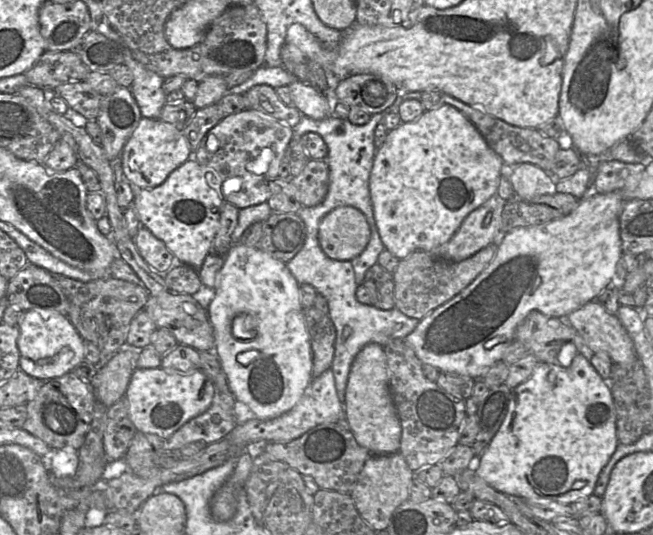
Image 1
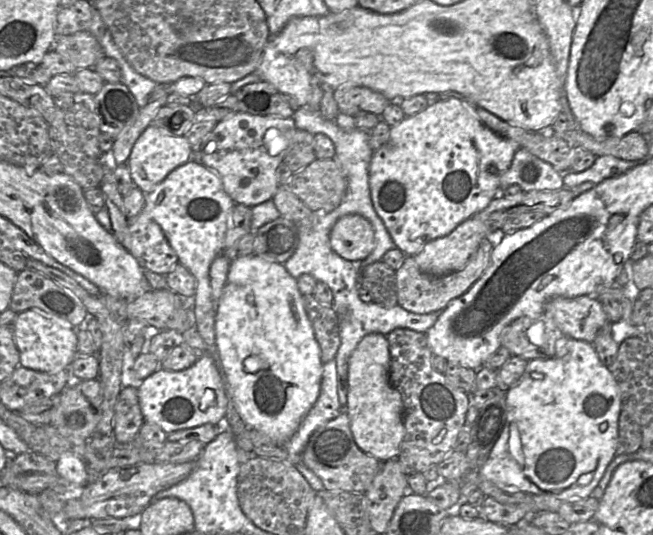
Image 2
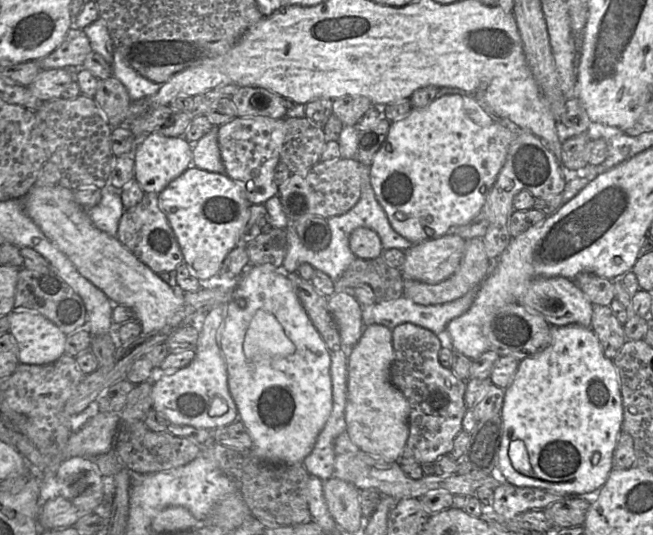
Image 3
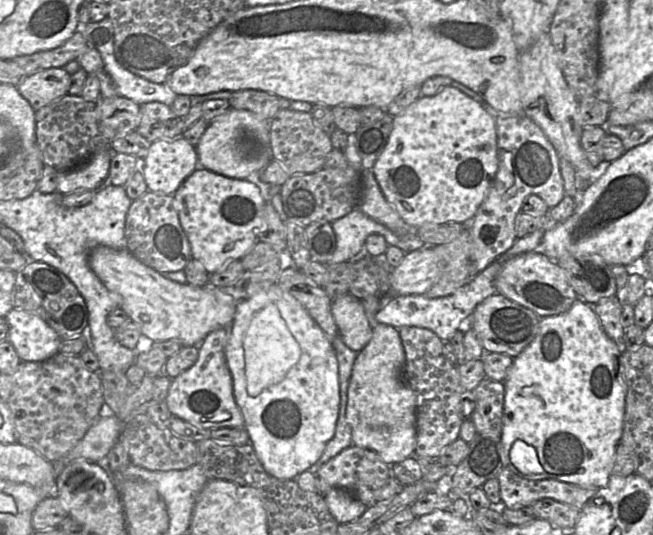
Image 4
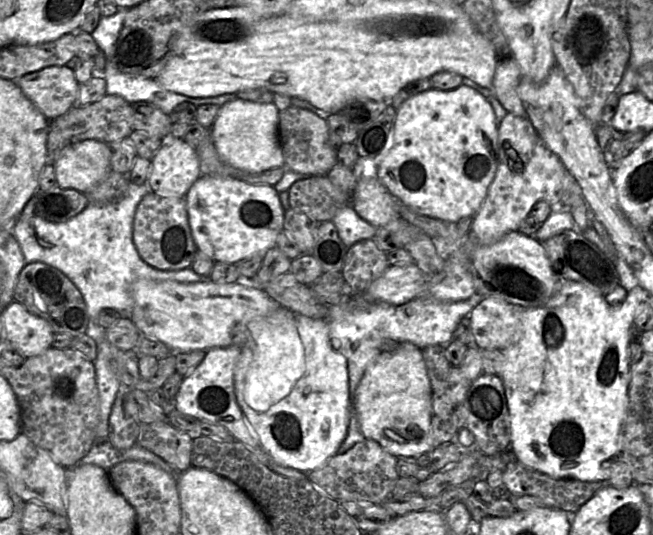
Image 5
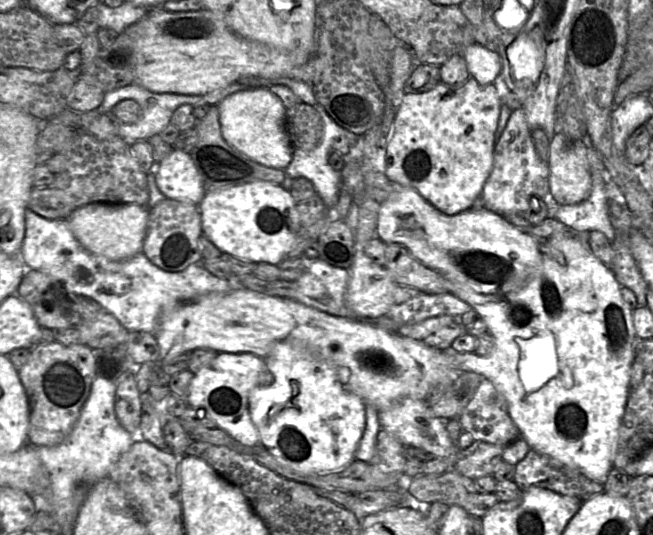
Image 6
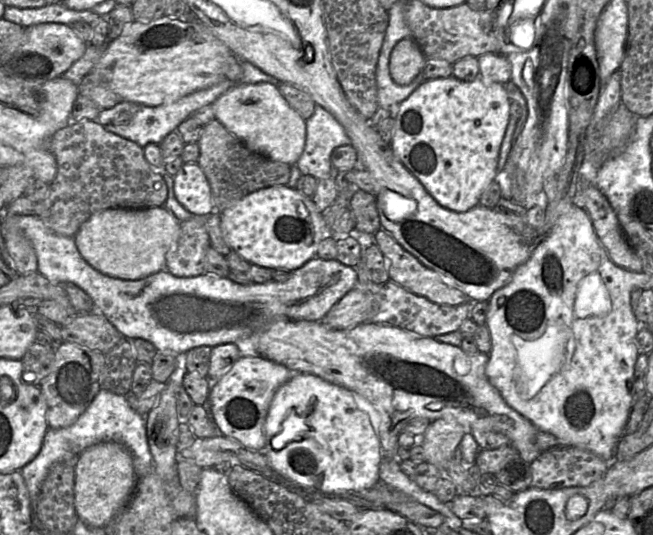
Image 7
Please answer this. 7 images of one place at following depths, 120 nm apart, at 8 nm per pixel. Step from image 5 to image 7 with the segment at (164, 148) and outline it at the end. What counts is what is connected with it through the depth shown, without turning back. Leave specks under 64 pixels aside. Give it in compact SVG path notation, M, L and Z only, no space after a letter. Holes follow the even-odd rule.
M184 163L173 179L175 197L192 215L208 216L214 211L211 187L198 163Z

